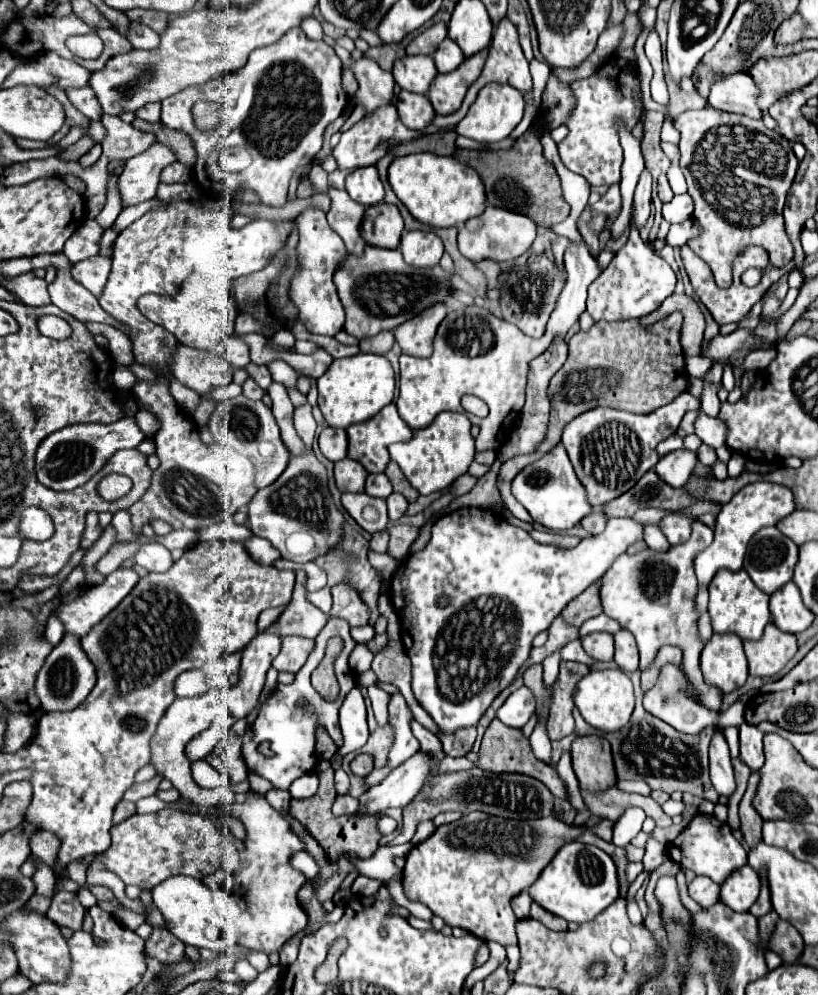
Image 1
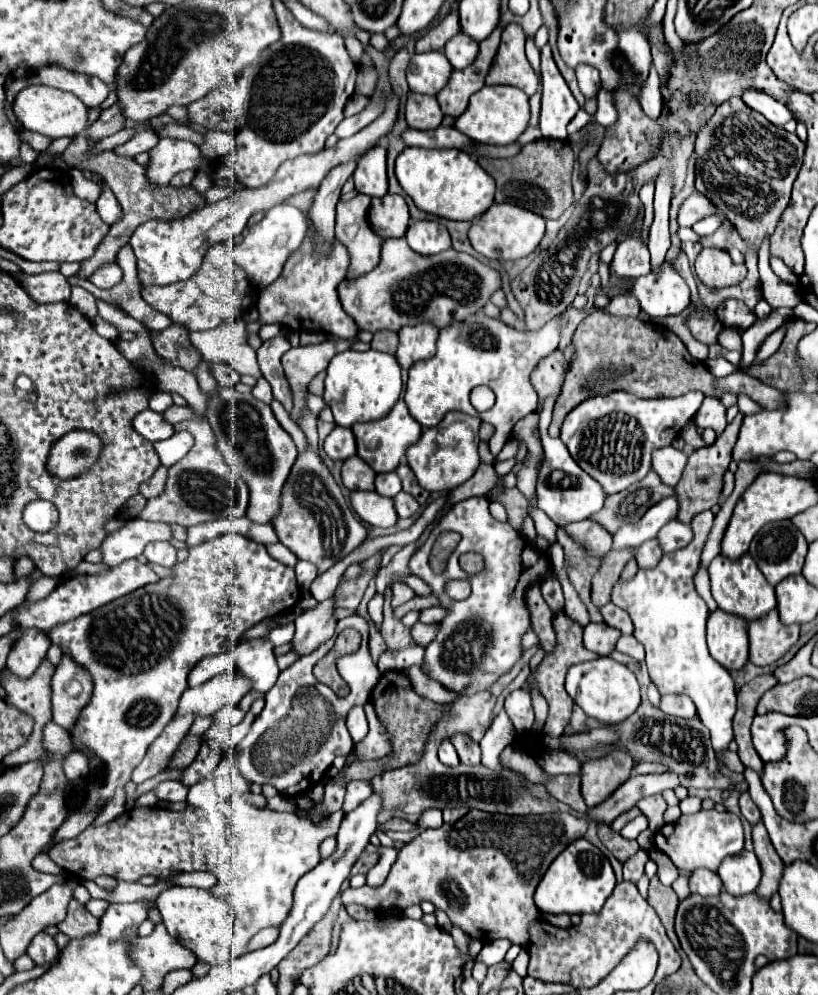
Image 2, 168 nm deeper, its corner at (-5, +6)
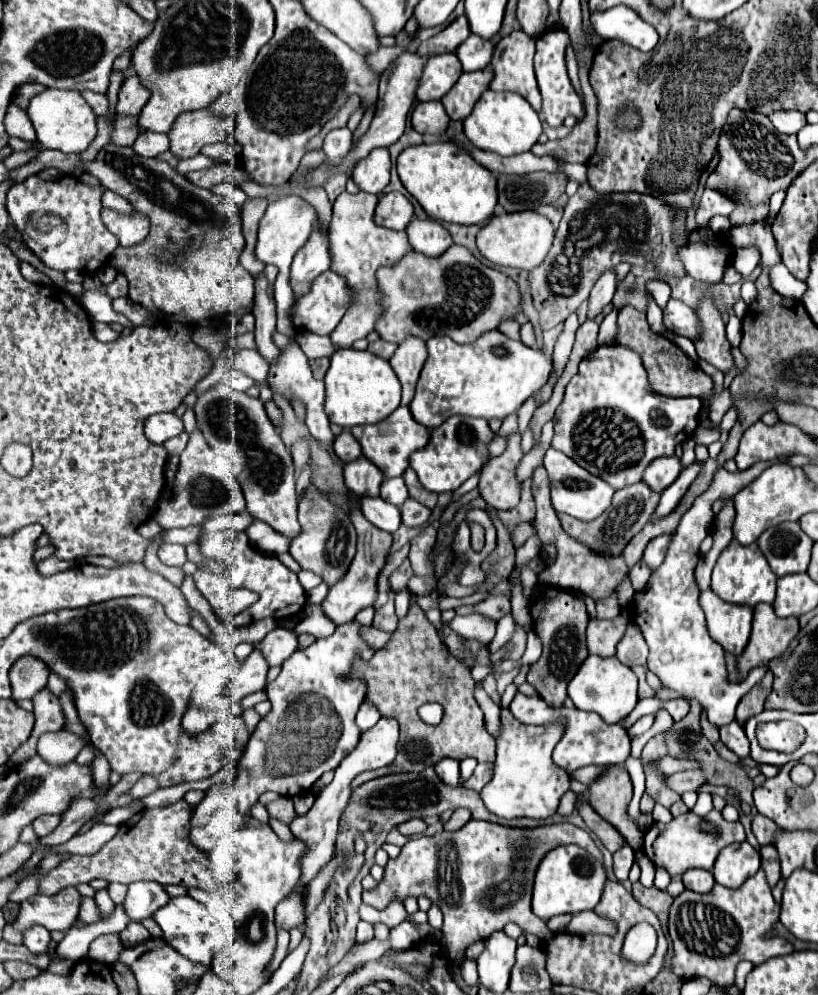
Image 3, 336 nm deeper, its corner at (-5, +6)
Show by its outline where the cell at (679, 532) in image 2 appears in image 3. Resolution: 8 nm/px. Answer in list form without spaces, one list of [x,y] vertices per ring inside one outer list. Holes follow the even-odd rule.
[[[662,535],[662,537],[656,537],[652,539],[648,545],[646,545],[646,551],[642,555],[642,561],[652,569],[656,571],[662,561],[664,561],[664,555],[666,555],[666,545],[668,545],[668,535]]]

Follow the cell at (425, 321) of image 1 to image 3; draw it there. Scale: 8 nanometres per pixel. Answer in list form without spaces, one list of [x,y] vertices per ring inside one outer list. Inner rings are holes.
[[[410,337],[408,341],[400,343],[394,357],[390,359],[390,365],[402,385],[402,405],[410,405],[414,391],[416,391],[416,381],[422,371],[422,365],[426,361],[426,343]]]

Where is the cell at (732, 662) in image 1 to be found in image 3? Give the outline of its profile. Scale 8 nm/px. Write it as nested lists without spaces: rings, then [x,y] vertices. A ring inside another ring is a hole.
[[[712,589],[700,593],[700,607],[704,609],[712,639],[732,655],[742,653],[750,637],[752,609],[724,603]]]

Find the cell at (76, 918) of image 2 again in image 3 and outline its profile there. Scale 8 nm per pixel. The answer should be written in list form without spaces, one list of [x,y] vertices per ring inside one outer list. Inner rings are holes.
[[[102,935],[90,943],[88,959],[104,963],[104,965],[112,965],[120,957],[122,949],[124,945],[120,941],[120,935]]]

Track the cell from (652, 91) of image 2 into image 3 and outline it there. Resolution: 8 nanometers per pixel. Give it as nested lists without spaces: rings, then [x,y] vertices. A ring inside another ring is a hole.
[[[626,5],[605,12],[591,13],[590,22],[604,39],[620,39],[640,51],[652,51],[658,43],[658,33],[654,31],[654,27],[642,21]],[[604,23],[608,23],[610,29],[604,29]]]

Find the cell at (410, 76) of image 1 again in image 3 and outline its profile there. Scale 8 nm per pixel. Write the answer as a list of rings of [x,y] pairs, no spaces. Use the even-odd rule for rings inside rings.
[[[444,53],[444,55],[434,55],[428,59],[420,87],[416,91],[418,101],[438,101],[442,99],[450,87],[460,79],[462,75],[462,63],[456,57],[456,53]]]

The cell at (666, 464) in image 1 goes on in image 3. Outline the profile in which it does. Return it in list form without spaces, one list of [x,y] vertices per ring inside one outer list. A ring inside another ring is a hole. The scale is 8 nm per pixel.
[[[664,457],[664,459],[654,459],[648,465],[648,471],[644,471],[644,483],[656,491],[662,493],[672,481],[676,481],[676,477],[680,475],[682,465],[678,457]]]

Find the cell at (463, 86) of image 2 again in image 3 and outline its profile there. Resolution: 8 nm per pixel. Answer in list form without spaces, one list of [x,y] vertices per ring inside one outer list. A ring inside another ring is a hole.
[[[490,67],[474,73],[464,73],[460,77],[460,83],[456,83],[456,87],[452,87],[452,91],[448,91],[448,95],[442,99],[448,117],[454,121],[466,119],[472,113],[476,101],[488,89],[492,77],[494,73]]]

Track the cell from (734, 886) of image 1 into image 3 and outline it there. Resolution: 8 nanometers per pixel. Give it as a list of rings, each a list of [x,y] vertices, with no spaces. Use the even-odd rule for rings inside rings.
[[[732,843],[728,847],[724,847],[712,867],[714,873],[714,881],[736,889],[740,883],[744,883],[744,879],[748,879],[748,875],[754,875],[760,869],[760,853],[748,843]]]

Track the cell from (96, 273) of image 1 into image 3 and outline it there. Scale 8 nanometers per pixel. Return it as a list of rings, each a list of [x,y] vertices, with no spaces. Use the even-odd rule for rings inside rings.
[[[118,275],[108,287],[106,293],[114,299],[114,297],[126,297],[128,295],[128,281],[124,279],[124,275]]]

